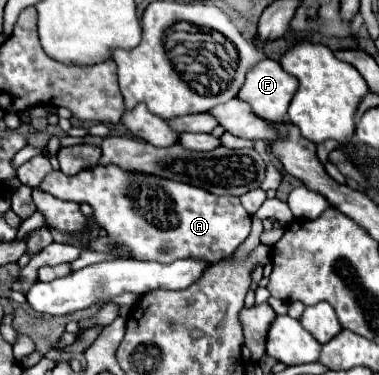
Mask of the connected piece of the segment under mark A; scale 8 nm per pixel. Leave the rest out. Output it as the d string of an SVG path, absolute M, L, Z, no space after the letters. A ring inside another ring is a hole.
M97 166L91 170L83 170L75 176L65 176L63 172L51 172L43 178L43 182L37 188L59 200L87 202L89 206L93 206L95 210L93 220L107 230L107 236L111 240L131 248L135 260L155 260L155 262L169 264L179 258L203 258L213 264L213 262L219 262L221 258L229 258L251 232L251 216L247 214L239 198L215 196L215 194L209 194L207 190L187 186L183 182L161 180L149 174L123 172L117 166Z

